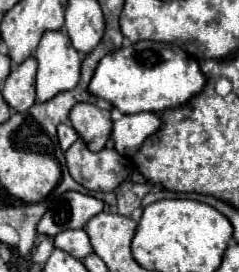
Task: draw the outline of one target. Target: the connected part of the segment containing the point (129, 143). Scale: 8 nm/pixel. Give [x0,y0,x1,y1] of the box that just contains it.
[111,112,159,158]

